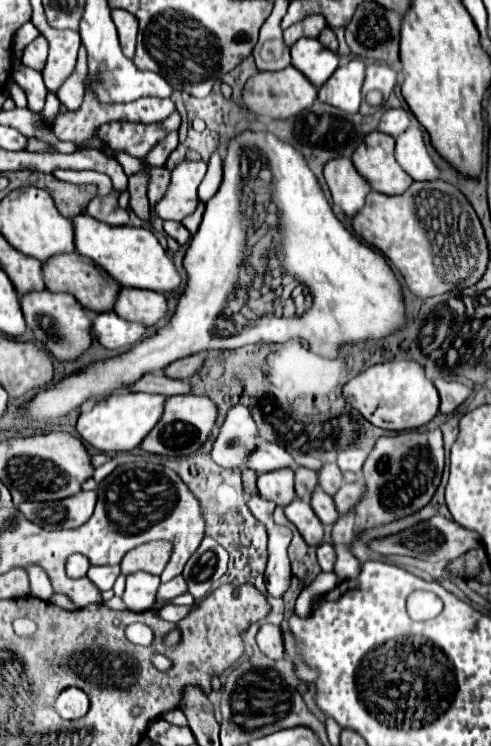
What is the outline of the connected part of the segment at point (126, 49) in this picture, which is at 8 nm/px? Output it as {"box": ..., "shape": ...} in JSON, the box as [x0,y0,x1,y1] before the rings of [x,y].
{"box":[111,8,137,58],"shape":[[[113,8],[111,10],[111,18],[117,26],[119,32],[119,42],[121,42],[121,50],[127,58],[131,58],[135,54],[135,36],[137,36],[137,18],[133,18],[127,10],[119,10]]]}

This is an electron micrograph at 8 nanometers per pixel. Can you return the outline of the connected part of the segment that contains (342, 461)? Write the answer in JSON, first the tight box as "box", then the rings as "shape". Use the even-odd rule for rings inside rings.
{"box":[337,448,367,472],"shape":[[[347,448],[347,450],[341,450],[341,452],[339,452],[337,464],[341,466],[341,470],[359,472],[365,456],[367,456],[367,450],[365,450],[365,448]]]}

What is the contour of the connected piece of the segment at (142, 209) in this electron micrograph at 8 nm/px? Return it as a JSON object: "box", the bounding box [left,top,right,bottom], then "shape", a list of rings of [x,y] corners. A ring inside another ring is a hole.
{"box":[129,174,151,220],"shape":[[[143,174],[129,176],[129,206],[139,218],[149,220],[151,208],[147,200],[147,180]]]}

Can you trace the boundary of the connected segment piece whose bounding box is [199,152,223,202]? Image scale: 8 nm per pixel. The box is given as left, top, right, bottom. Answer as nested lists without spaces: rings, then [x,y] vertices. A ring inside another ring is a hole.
[[[213,152],[209,158],[209,170],[207,170],[203,182],[199,184],[199,200],[201,202],[207,202],[217,192],[217,188],[221,184],[221,176],[223,176],[221,156],[219,156],[219,152]]]

